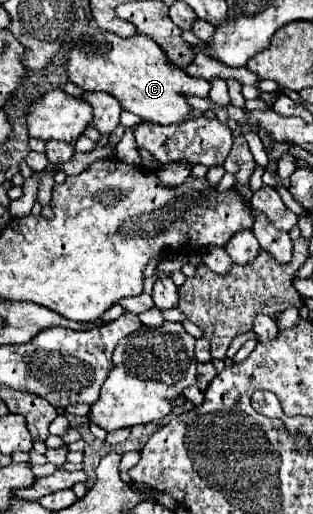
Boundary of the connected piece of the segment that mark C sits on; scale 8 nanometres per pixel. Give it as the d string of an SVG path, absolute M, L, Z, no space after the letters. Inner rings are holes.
M97 33L95 39L81 39L79 43L73 43L67 49L65 71L69 81L79 89L109 93L125 111L131 111L141 119L159 125L189 121L191 107L181 97L181 93L207 97L211 87L207 81L193 79L181 67L171 65L159 45L139 33L133 37Z

